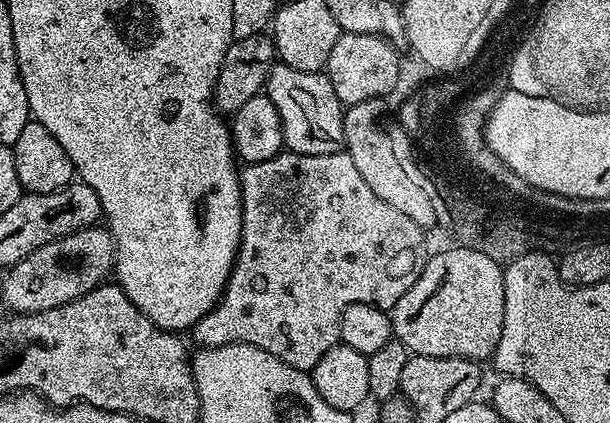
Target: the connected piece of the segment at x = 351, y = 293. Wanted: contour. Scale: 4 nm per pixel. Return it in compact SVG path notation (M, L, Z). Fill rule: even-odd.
M284 151L277 154L273 159L265 159L265 163L243 165L239 175L239 190L241 191L241 203L243 204L243 210L241 211L239 253L235 257L235 266L231 269L227 285L223 288L222 299L190 330L189 336L196 341L196 346L205 349L216 349L217 347L225 347L226 345L252 345L261 351L265 351L269 355L273 355L278 361L283 362L283 364L287 365L289 368L310 371L315 368L316 363L321 359L321 355L325 355L325 351L329 351L334 345L340 344L339 315L345 307L349 307L350 305L372 305L377 309L390 311L397 303L397 299L401 299L401 295L405 295L405 291L409 291L409 287L413 287L415 278L421 268L419 248L423 245L424 230L417 223L413 223L413 219L409 219L409 215L401 215L401 211L397 211L397 207L389 207L389 203L385 203L385 199L377 199L377 195L373 195L373 191L369 191L369 183L365 183L365 179L361 179L361 173L357 171L357 167L353 164L353 159L347 152L340 151L337 153L326 153L325 155L301 155L300 153Z

